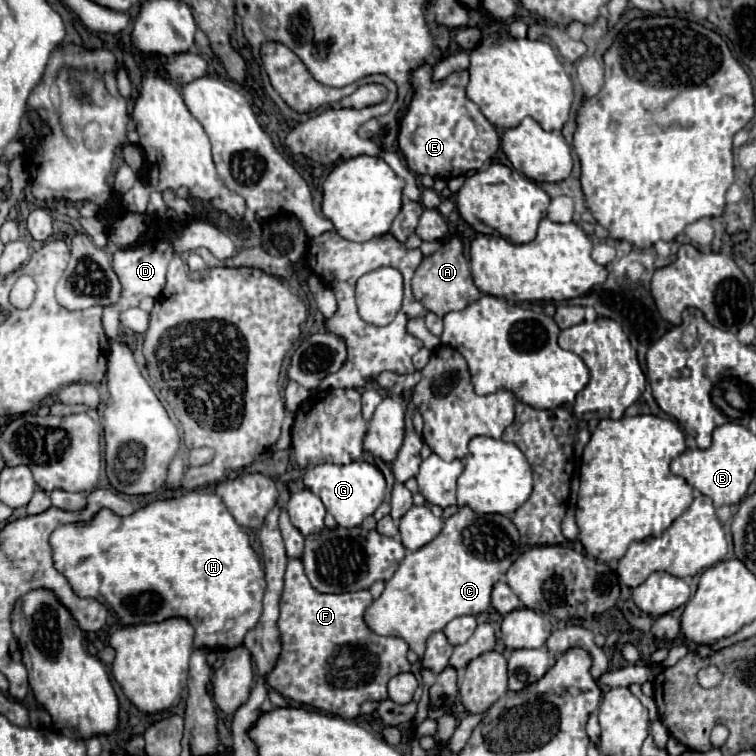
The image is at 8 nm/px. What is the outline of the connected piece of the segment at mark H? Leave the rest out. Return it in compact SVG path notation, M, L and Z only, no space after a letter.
M192 490L192 492L186 492L182 496L174 496L174 498L166 498L166 500L154 500L150 504L146 504L144 508L140 508L138 512L130 514L130 516L118 516L116 512L110 512L108 508L102 508L88 522L64 524L62 528L56 528L50 534L50 548L54 552L54 568L58 568L58 572L62 572L62 576L66 576L66 580L70 580L70 586L74 588L76 596L82 596L82 598L96 598L96 596L100 596L100 598L104 598L106 604L110 604L110 608L114 610L114 614L118 616L118 620L122 624L162 622L162 620L172 618L172 616L188 618L190 624L196 630L196 636L194 636L194 646L196 648L230 650L234 646L240 646L242 640L244 640L244 634L250 628L254 628L254 624L258 622L258 618L262 614L262 594L264 594L264 588L266 588L264 570L262 570L262 566L260 566L252 546L250 546L248 534L234 522L234 518L226 510L222 498L216 496L212 490Z

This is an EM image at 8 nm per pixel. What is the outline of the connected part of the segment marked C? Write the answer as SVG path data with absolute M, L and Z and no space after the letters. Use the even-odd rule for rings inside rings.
M462 506L444 522L442 532L430 544L404 556L394 576L386 582L382 596L366 610L364 620L380 636L404 638L422 658L432 632L440 632L458 616L476 616L488 610L492 586L506 574L520 552L520 534L508 516L476 514Z

